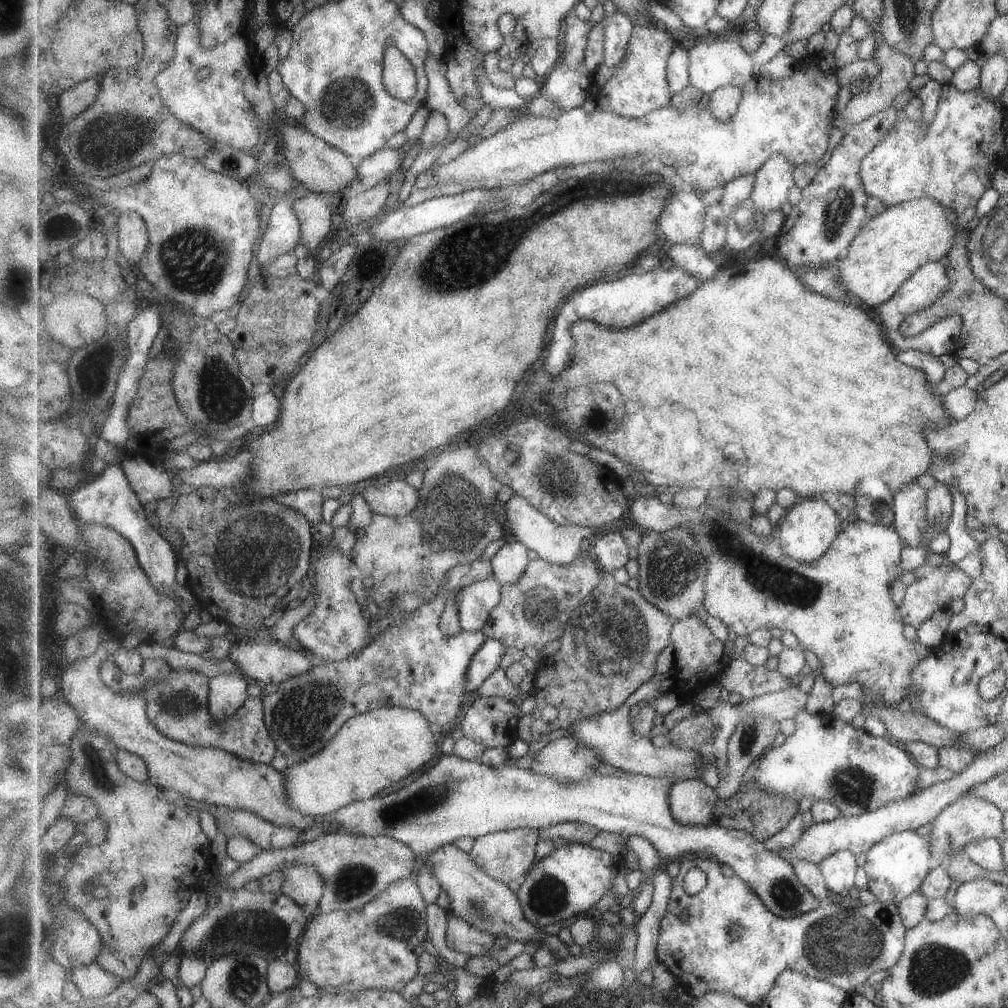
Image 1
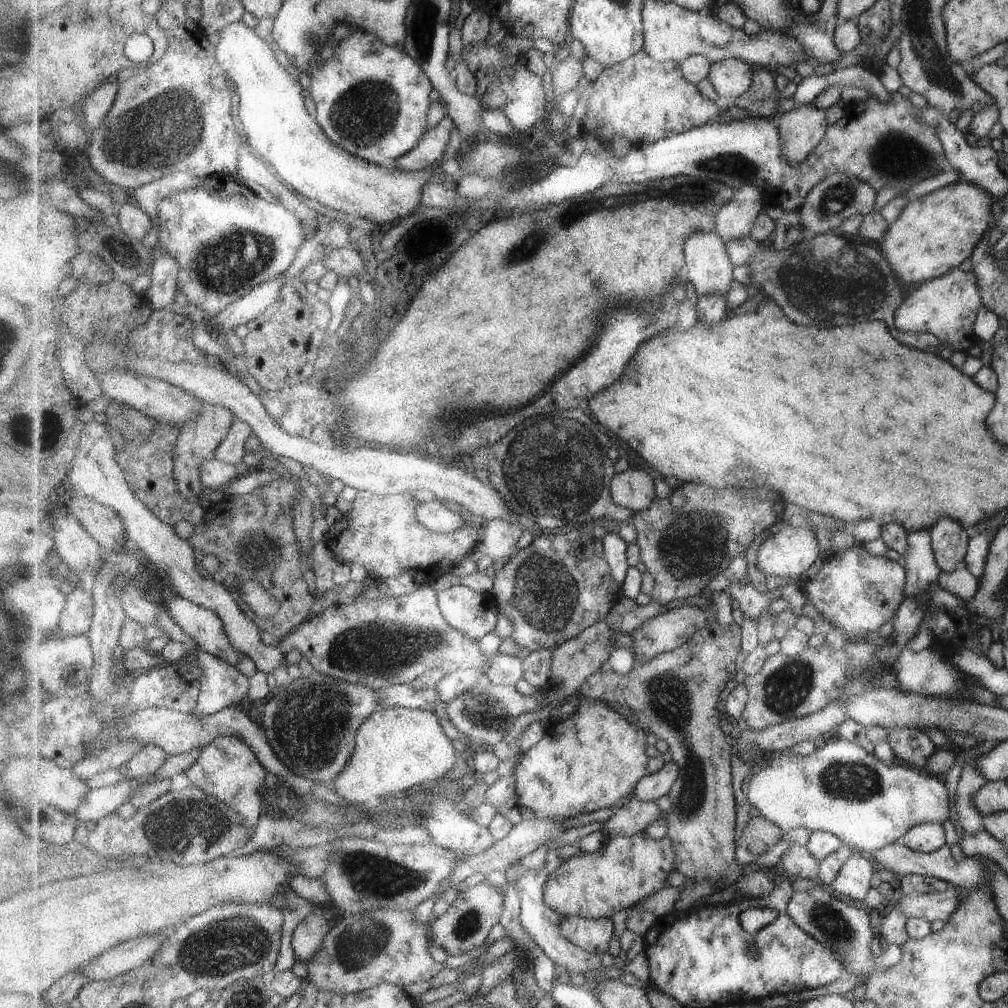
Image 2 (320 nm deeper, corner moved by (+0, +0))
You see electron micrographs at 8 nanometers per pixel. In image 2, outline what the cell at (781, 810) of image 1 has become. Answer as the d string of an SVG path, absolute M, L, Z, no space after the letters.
M759 815L748 820L742 832L741 841L750 855L765 854L783 838L783 834L785 832L778 824Z

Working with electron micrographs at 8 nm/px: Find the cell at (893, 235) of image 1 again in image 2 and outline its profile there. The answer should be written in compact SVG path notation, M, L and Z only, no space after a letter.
M965 180L949 183L913 202L911 198L904 208L905 212L891 224L881 244L882 251L885 252L896 277L909 289L945 274L948 270L959 266L967 256L972 254L976 244L984 238L994 222L992 204L995 200L984 189Z

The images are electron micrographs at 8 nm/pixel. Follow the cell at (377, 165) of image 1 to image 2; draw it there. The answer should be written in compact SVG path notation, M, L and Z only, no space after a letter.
M446 113L441 122L429 129L412 151L404 154L401 160L397 160L397 164L403 166L405 170L423 170L437 164L449 146L455 125L453 117Z

